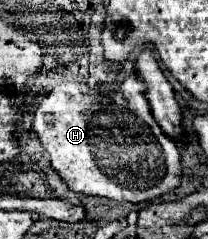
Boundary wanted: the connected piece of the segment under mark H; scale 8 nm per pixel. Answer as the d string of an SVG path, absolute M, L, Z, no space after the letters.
M132 72L116 90L112 90L112 84L88 88L88 84L80 82L60 82L44 94L36 108L32 130L48 150L52 168L66 180L70 190L90 196L104 196L116 202L148 202L180 184L182 166L178 148L154 120L148 100L144 98L144 90L146 86L140 74Z

